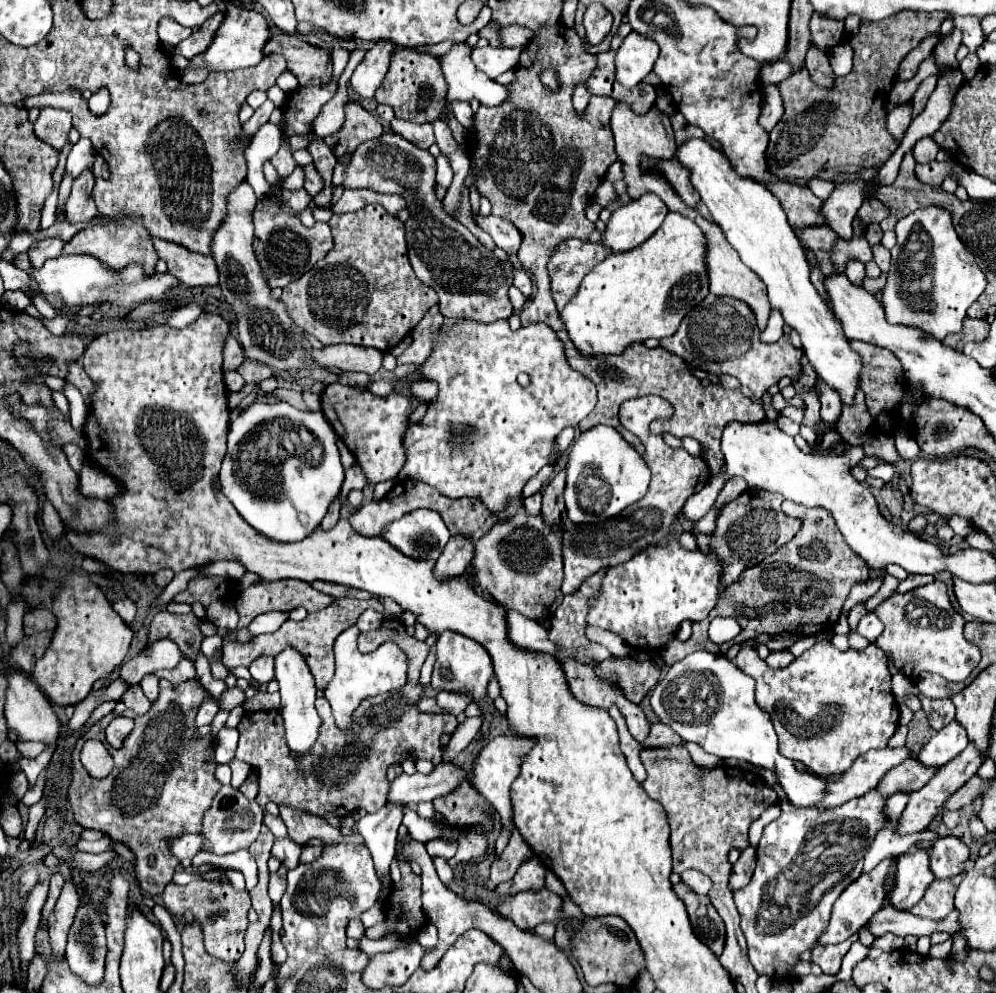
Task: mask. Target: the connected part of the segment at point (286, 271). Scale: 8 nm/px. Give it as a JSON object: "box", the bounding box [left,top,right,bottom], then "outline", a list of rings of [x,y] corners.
{"box":[253,197,333,289],"outline":[[[265,197],[257,201],[253,211],[253,223],[255,223],[253,249],[255,249],[257,261],[265,271],[265,279],[269,279],[269,285],[273,289],[275,287],[283,289],[291,281],[297,281],[333,249],[333,235],[331,235],[329,223],[315,223],[309,229],[295,215],[285,213],[281,209],[281,203],[275,201],[273,197]]]}

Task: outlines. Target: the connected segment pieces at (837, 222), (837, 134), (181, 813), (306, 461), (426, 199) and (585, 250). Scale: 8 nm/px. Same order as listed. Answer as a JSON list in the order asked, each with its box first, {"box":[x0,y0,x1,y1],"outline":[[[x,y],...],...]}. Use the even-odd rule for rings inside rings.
[{"box":[825,179,867,241],"outline":[[[857,179],[853,183],[837,185],[831,197],[825,201],[825,219],[829,219],[829,227],[837,231],[837,235],[845,241],[853,239],[851,221],[857,215],[857,209],[863,203],[863,187],[867,181]]]},{"box":[771,11,945,185],"outline":[[[901,11],[901,15],[893,15],[893,19],[883,19],[881,23],[861,23],[859,33],[851,39],[855,51],[853,71],[845,77],[835,77],[833,87],[813,83],[805,67],[781,81],[779,91],[785,115],[781,123],[771,129],[771,171],[781,181],[789,177],[799,185],[805,185],[807,179],[827,167],[883,165],[899,147],[885,129],[885,103],[897,81],[899,63],[927,35],[939,33],[939,25],[945,17],[945,13]]]},{"box":[69,679,221,895],"outline":[[[167,679],[159,681],[159,697],[151,705],[145,715],[135,715],[127,709],[123,715],[135,721],[133,731],[125,739],[123,747],[111,749],[115,759],[115,767],[111,775],[105,779],[91,777],[79,761],[79,749],[73,751],[73,779],[69,785],[69,803],[75,815],[75,821],[85,829],[101,829],[113,839],[123,841],[131,851],[137,855],[135,871],[139,877],[139,885],[147,895],[159,895],[171,881],[175,867],[179,861],[169,853],[167,839],[183,833],[197,833],[201,831],[201,815],[211,807],[213,795],[221,789],[221,783],[215,779],[213,755],[211,755],[211,739],[197,737],[195,715],[205,697],[205,689],[198,679],[185,681],[179,685],[171,685]]]},{"box":[219,401,345,543],"outline":[[[255,401],[229,427],[227,453],[219,473],[221,491],[243,515],[243,519],[251,527],[255,527],[261,535],[283,543],[301,541],[321,525],[323,517],[329,511],[329,505],[341,493],[345,481],[345,469],[341,465],[337,441],[339,441],[337,433],[333,431],[331,423],[323,417],[321,411],[299,411],[283,401],[277,403]],[[273,421],[277,425],[275,431],[271,429]],[[287,427],[295,429],[295,433],[289,435],[285,431]],[[273,473],[305,473],[305,475],[273,475]]]},{"box":[335,133,513,323],"outline":[[[383,133],[379,139],[361,143],[349,165],[335,165],[335,185],[343,189],[373,189],[377,193],[399,193],[409,199],[411,219],[407,225],[409,261],[415,275],[439,295],[441,313],[451,321],[473,319],[477,323],[493,323],[509,319],[513,305],[507,297],[511,287],[511,263],[501,263],[487,251],[473,233],[459,221],[443,213],[441,201],[435,197],[435,157],[403,139],[397,133]]]},{"box":[547,239,607,312],"outline":[[[567,239],[561,243],[547,264],[552,297],[559,312],[577,295],[583,277],[605,257],[607,253],[599,243],[579,239]]]}]

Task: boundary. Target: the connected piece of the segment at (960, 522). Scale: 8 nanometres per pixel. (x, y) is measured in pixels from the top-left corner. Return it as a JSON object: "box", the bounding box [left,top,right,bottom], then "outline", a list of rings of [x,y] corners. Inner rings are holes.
{"box":[947,515,974,537],"outline":[[[956,515],[947,517],[947,524],[953,529],[955,534],[963,537],[970,534],[974,529],[969,521]]]}

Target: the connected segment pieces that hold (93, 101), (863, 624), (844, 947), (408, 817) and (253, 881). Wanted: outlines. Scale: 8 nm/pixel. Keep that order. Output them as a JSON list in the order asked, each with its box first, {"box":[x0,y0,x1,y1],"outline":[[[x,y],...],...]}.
[{"box":[89,87,111,115],"outline":[[[101,87],[101,91],[93,93],[91,99],[89,99],[89,109],[95,113],[95,115],[103,115],[107,109],[109,109],[109,103],[111,103],[111,95],[107,91],[107,87]]]},{"box":[857,613,883,643],"outline":[[[867,613],[861,621],[859,621],[859,627],[857,627],[857,633],[863,635],[869,643],[875,643],[877,635],[883,631],[883,623],[877,619],[877,615],[871,615]]]},{"box":[811,935,857,975],"outline":[[[857,935],[849,937],[843,943],[837,943],[837,945],[817,945],[811,951],[813,953],[813,963],[817,963],[823,969],[823,973],[837,975],[839,967],[841,967],[841,959],[849,951],[849,947],[851,947],[853,941],[857,941]]]},{"box":[403,807,459,843],"outline":[[[411,807],[403,809],[403,825],[407,825],[409,833],[421,843],[427,843],[429,839],[435,839],[435,837],[447,837],[447,839],[459,837],[457,829],[439,829],[433,821],[421,819]]]},{"box":[191,849,258,891],"outline":[[[247,849],[223,856],[201,851],[192,859],[191,865],[195,869],[199,869],[204,863],[212,863],[223,868],[241,871],[246,879],[246,889],[248,891],[252,890],[258,883],[258,867]]]}]

